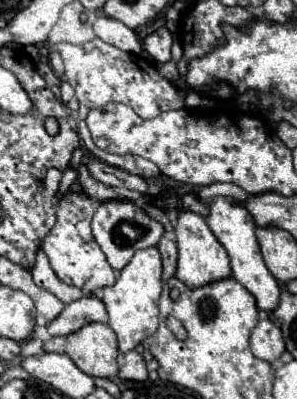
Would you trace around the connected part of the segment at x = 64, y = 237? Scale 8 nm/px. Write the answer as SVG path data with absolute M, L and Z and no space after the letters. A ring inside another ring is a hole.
M82 193L64 195L60 199L60 207L58 207L58 213L56 213L58 215L56 225L52 227L52 231L42 241L42 251L46 253L54 273L64 283L76 285L84 293L94 293L102 287L112 285L112 281L116 281L114 269L108 265L102 249L98 247L98 243L94 241L92 231L90 231L90 221L96 213L96 205L100 205L96 199L86 197Z

